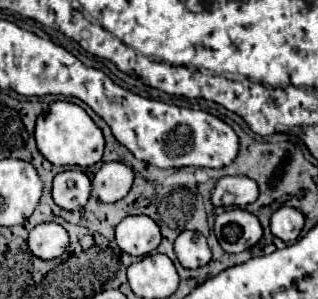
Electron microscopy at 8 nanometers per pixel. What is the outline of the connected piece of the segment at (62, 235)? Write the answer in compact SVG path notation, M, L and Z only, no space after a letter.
M54 222L38 224L28 236L30 252L42 260L58 258L68 248L68 232Z

